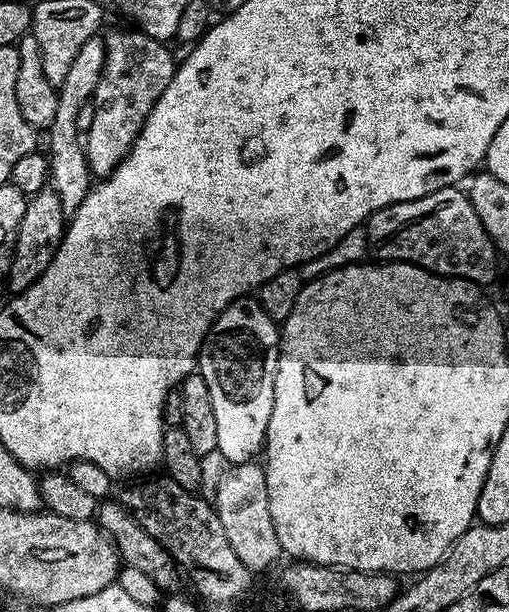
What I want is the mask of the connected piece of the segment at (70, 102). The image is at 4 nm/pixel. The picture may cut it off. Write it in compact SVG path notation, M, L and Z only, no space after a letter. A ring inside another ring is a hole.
M100 36L87 39L83 47L75 54L71 67L67 70L67 79L57 91L59 108L55 111L55 119L51 119L47 130L49 136L49 185L55 191L57 202L61 204L61 212L71 215L83 203L83 199L89 194L91 188L91 174L89 171L89 160L85 157L84 144L79 140L82 132L76 126L79 111L84 105L93 100L95 87L99 87L99 79L103 75L103 63L107 59L104 40Z

